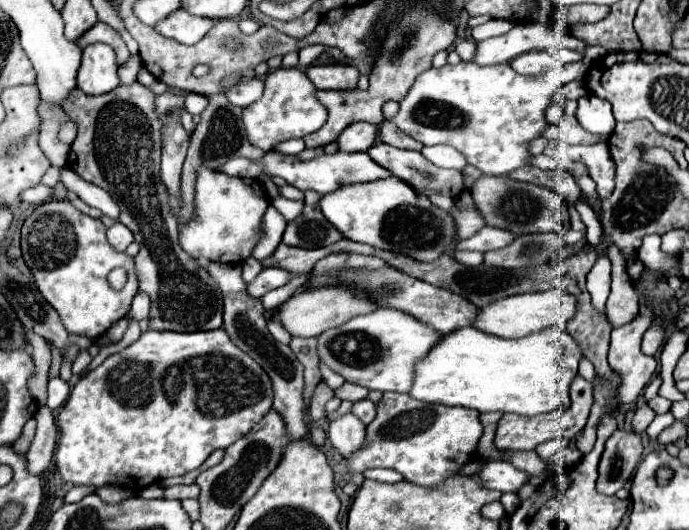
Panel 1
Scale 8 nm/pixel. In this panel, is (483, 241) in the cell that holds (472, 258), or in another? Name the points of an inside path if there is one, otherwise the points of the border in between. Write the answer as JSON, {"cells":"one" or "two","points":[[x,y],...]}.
{"cells":"two","points":[[455,249],[461,251],[478,251],[479,253],[483,253]]}

